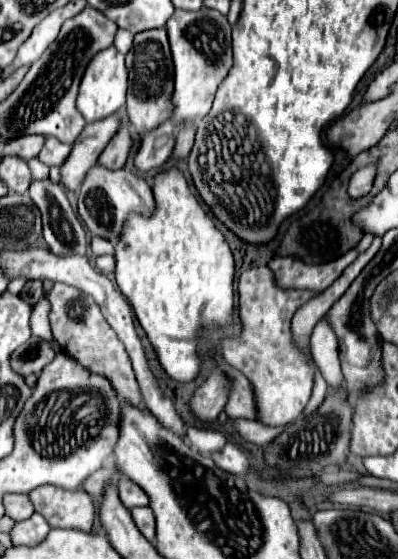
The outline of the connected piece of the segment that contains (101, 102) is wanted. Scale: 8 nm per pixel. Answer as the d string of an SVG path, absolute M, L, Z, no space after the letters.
M112 45L110 49L104 49L104 53L96 53L86 67L86 73L82 77L80 93L78 93L78 111L84 115L88 123L104 119L118 109L124 107L126 103L126 89L128 89L128 73L124 67L124 55L116 51Z

